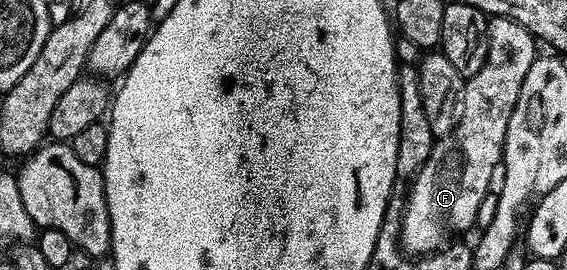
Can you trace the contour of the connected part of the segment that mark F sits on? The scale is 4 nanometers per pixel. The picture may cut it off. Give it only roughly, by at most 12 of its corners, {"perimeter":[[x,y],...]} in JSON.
{"perimeter":[[490,17],[485,66],[409,185],[408,253],[474,229],[537,41]]}

